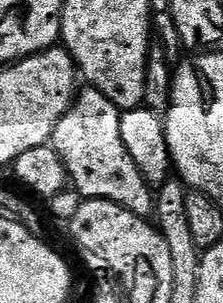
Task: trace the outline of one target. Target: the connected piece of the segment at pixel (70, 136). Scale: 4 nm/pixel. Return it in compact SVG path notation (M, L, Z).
M86 86L78 90L73 104L67 113L55 125L51 146L57 150L65 162L65 171L69 175L71 187L81 194L82 200L102 199L111 201L123 209L142 217L149 217L155 211L155 191L149 182L139 173L127 145L123 145L123 136L119 134L121 110L103 93Z

